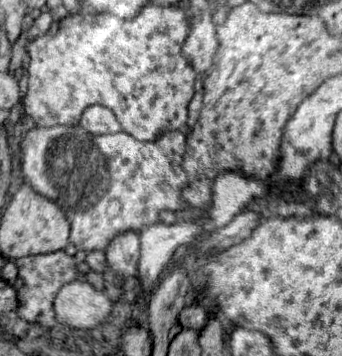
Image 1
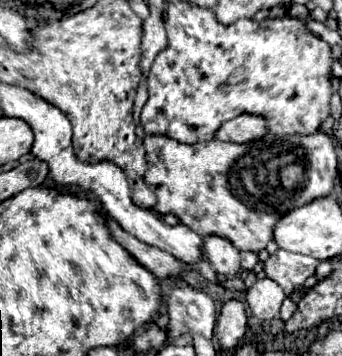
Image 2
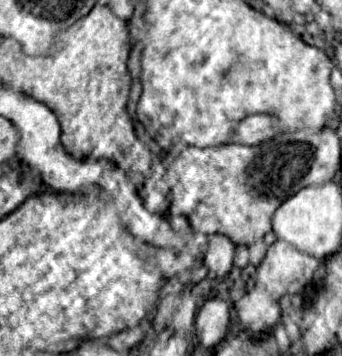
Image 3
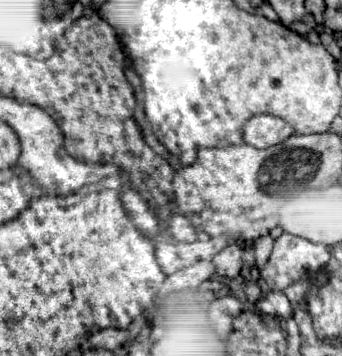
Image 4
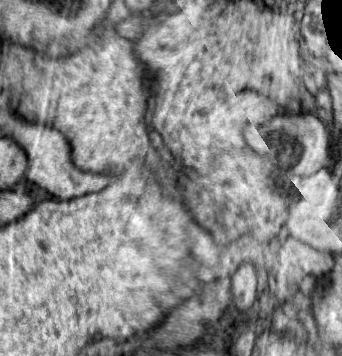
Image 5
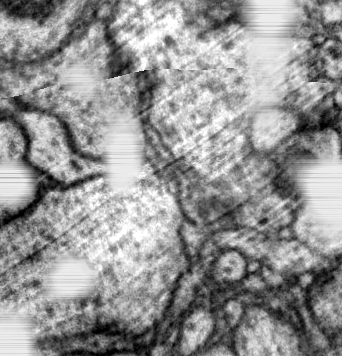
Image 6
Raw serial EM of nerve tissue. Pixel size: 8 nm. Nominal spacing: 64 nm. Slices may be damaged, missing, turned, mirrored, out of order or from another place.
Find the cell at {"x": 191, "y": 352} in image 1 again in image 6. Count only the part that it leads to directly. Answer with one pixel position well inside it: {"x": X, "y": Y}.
{"x": 200, "y": 323}

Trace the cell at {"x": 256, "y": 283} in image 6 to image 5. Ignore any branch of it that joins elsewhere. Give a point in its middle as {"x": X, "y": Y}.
{"x": 268, "y": 303}

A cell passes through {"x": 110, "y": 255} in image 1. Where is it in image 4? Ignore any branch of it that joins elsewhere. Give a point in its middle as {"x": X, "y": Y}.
{"x": 228, "y": 260}

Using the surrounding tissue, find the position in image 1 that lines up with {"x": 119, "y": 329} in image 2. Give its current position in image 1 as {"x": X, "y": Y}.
{"x": 229, "y": 309}

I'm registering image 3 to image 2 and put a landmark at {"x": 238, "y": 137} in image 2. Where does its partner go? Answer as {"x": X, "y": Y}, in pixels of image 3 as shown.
{"x": 248, "y": 139}

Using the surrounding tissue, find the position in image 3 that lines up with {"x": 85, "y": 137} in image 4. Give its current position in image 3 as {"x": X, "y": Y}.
{"x": 81, "y": 131}

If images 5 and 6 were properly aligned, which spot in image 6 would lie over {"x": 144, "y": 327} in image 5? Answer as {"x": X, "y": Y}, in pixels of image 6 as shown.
{"x": 161, "y": 310}

